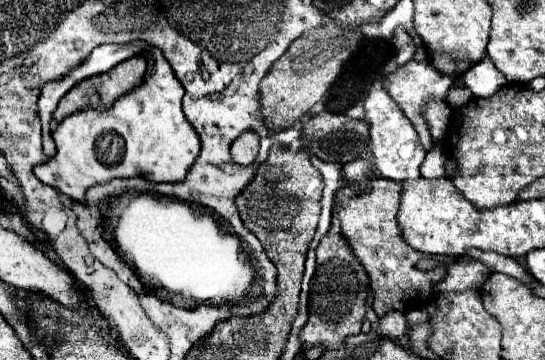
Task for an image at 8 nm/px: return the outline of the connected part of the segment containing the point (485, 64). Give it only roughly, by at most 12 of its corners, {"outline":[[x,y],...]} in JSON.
{"outline":[[489,58],[461,76],[475,96],[493,96],[507,78]]}

